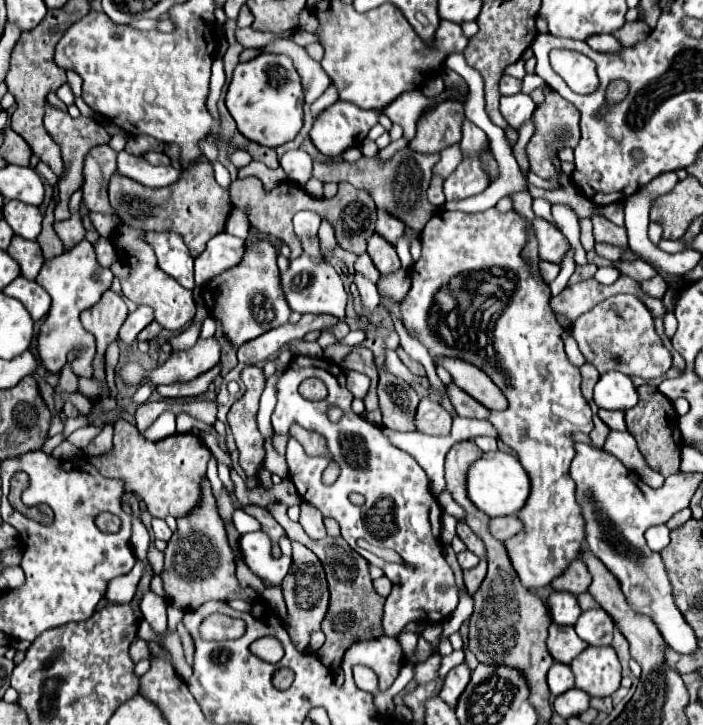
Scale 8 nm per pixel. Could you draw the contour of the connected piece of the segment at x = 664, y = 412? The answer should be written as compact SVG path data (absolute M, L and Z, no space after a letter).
M641 385L639 389L639 403L633 409L625 411L627 431L635 437L641 455L645 457L645 463L661 473L663 477L679 473L681 463L681 431L679 431L679 415L673 407L673 403L655 387L655 385Z

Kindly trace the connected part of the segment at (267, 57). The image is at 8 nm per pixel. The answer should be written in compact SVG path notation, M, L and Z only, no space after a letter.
M261 53L247 63L239 63L225 97L227 109L237 123L237 129L251 141L265 147L279 147L295 139L303 127L305 93L301 77L287 55Z

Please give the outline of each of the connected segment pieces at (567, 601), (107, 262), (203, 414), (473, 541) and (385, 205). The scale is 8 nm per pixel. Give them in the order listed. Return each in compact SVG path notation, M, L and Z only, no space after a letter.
M553 591L547 599L547 605L549 605L549 613L551 613L551 619L557 621L559 625L575 625L579 615L583 613L579 603L577 603L577 597L573 593L565 593L565 591Z
M101 237L95 243L95 253L97 253L97 261L99 261L101 267L111 267L119 259L113 243L109 239L105 239L105 237Z
M189 401L181 405L181 411L187 411L209 427L213 427L217 421L217 401Z
M457 523L457 535L459 535L459 539L467 545L467 549L469 549L471 553L475 553L475 555L481 557L481 559L487 557L487 551L485 551L483 541L481 541L465 523Z
M405 147L405 149L397 151L389 161L381 161L377 155L375 157L361 157L355 163L347 163L347 161L321 163L321 161L315 161L313 163L313 177L323 181L323 183L347 181L353 187L367 191L373 197L377 209L387 211L389 215L403 221L405 227L413 229L415 233L421 233L425 223L437 213L437 207L427 201L427 189L431 183L431 167L437 161L439 161L439 155L423 155L423 153L409 151Z

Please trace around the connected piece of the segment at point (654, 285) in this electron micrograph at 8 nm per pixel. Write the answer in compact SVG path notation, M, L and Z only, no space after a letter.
M659 275L653 277L653 279L641 281L639 285L641 285L643 293L647 293L649 297L655 297L655 299L661 299L661 297L665 295L665 291L667 291L667 283L665 283L665 279L661 279Z

